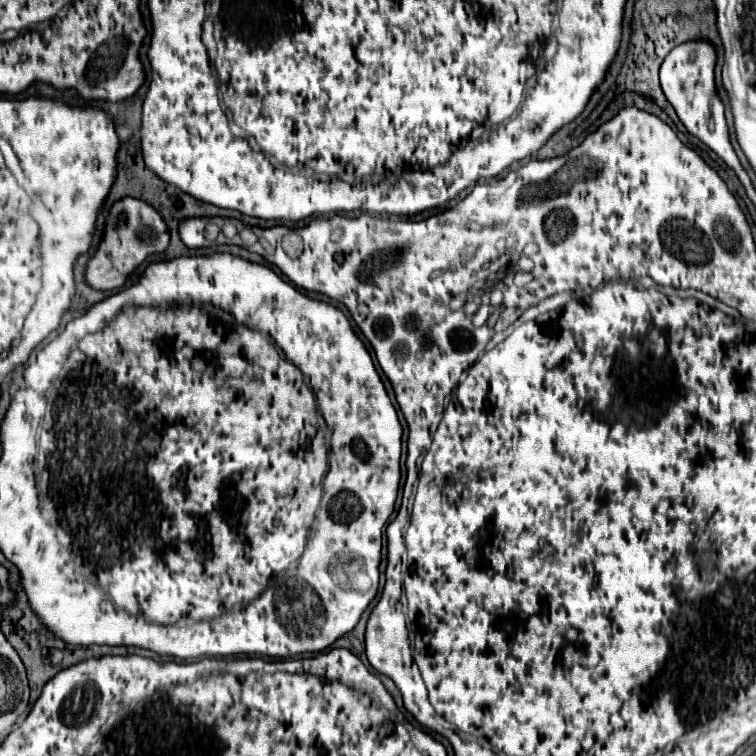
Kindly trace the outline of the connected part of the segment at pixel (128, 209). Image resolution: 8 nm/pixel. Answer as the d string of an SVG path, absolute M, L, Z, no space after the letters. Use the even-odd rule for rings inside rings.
M124 197L120 201L116 201L110 211L108 211L108 221L104 225L104 233L102 239L98 243L96 253L88 259L86 269L84 269L84 283L96 291L112 291L124 285L126 277L150 255L150 253L158 253L164 251L168 247L168 233L166 233L166 225L162 221L162 217L156 213L154 207L150 207L148 203L134 199L134 197ZM144 229L152 229L154 233L158 233L158 241L156 243L146 243L140 237L140 231Z

